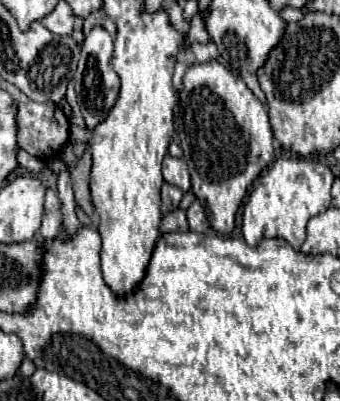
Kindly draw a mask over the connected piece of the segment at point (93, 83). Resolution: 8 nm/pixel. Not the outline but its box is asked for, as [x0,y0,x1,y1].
[75,27,119,129]

